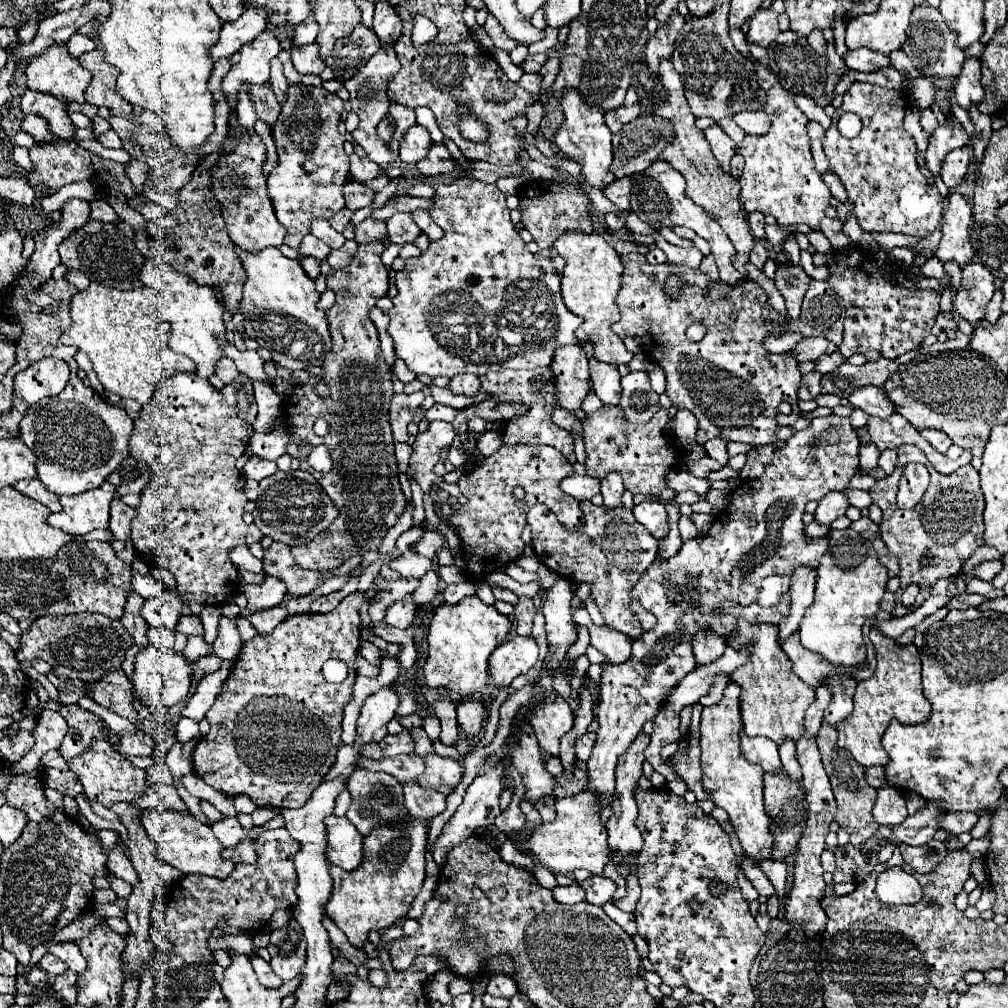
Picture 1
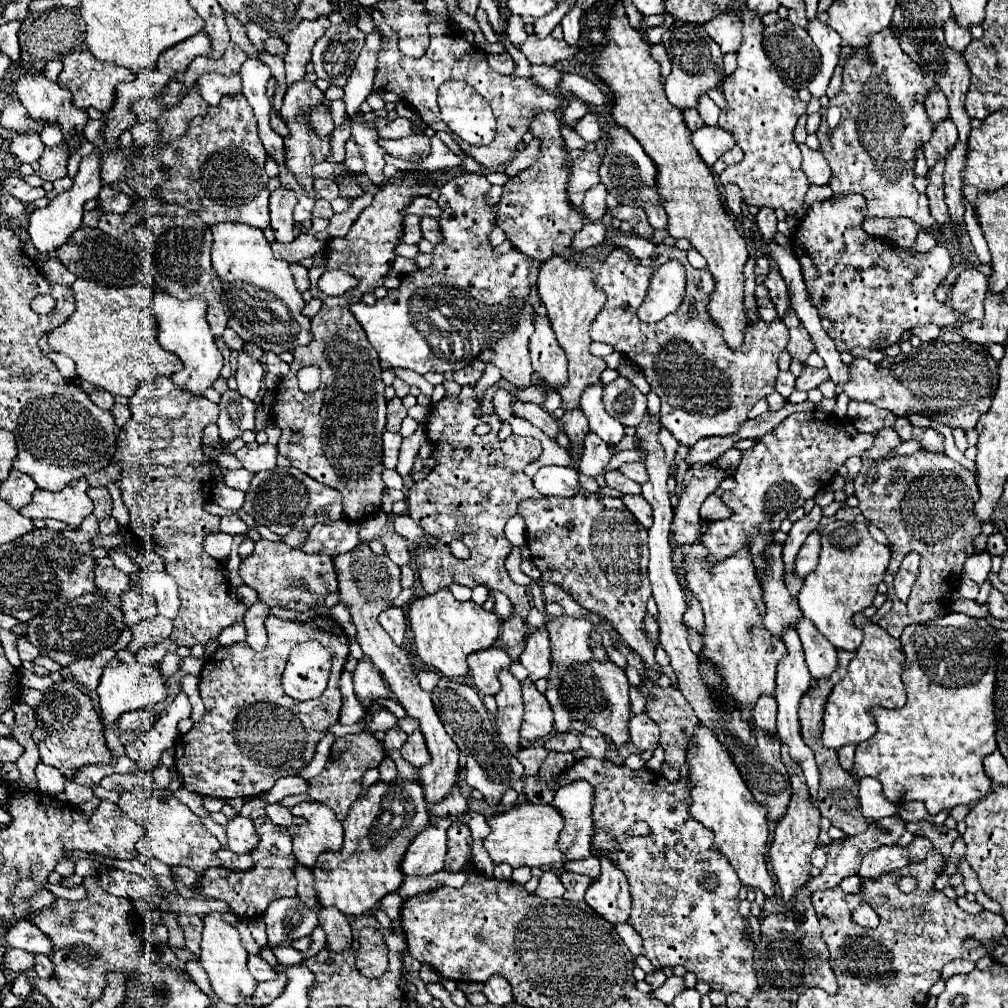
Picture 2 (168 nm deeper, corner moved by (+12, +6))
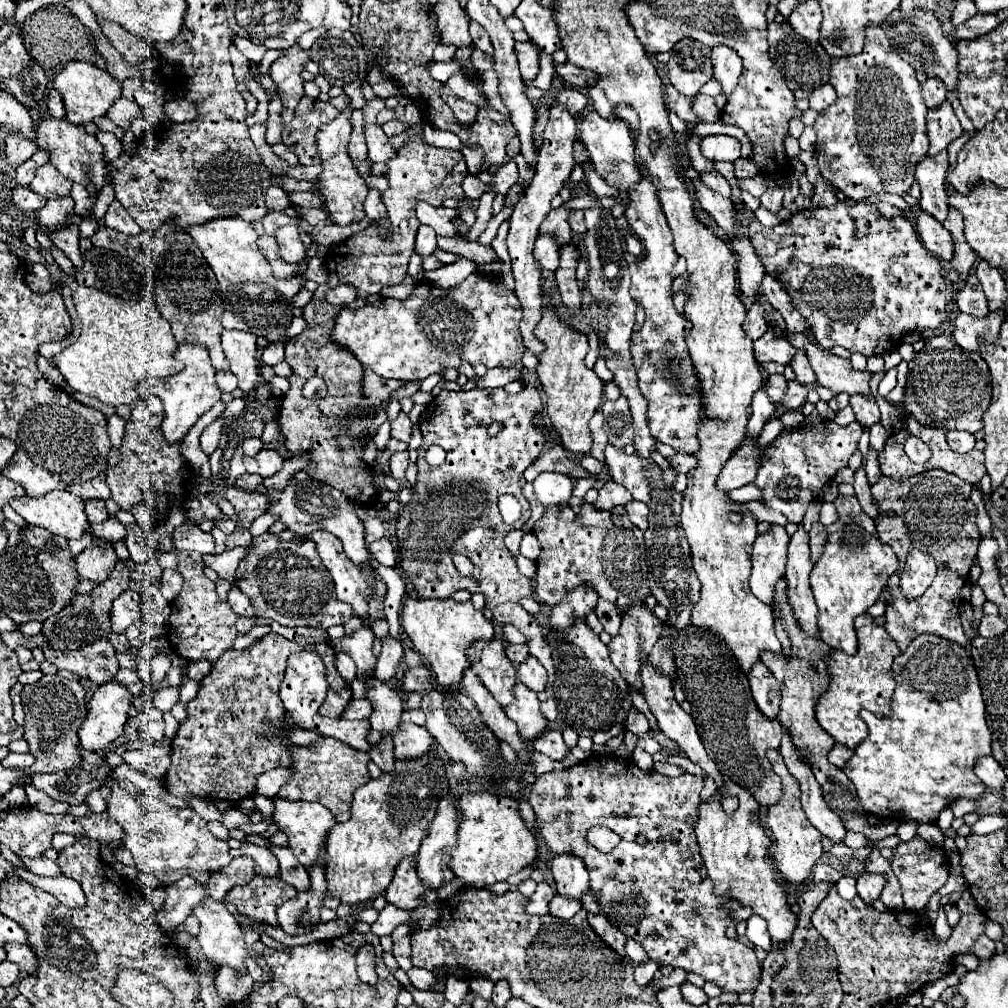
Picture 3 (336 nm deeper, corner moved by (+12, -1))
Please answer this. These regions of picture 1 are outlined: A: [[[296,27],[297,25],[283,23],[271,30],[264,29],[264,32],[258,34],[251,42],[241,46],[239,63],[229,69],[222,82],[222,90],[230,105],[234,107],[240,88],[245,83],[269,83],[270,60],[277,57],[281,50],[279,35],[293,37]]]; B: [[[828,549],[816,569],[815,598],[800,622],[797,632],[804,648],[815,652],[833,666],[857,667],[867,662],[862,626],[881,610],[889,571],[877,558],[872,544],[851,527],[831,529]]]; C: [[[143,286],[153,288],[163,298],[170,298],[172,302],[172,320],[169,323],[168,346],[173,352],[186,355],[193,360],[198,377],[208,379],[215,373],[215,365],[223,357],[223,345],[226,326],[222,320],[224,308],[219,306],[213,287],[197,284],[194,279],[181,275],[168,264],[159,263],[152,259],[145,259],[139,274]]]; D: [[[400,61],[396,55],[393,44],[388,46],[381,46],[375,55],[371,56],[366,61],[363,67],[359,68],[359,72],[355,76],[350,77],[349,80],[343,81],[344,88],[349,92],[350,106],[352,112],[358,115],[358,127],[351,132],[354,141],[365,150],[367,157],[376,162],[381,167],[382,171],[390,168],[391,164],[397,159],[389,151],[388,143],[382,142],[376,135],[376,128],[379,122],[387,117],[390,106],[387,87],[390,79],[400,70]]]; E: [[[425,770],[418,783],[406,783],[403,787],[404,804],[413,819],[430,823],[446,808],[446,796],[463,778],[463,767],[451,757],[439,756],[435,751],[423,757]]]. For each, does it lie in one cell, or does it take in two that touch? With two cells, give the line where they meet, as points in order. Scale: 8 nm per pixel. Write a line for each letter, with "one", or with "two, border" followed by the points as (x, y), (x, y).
A: one
B: one
C: one
D: one
E: two, border (418, 783), (423, 787), (435, 789), (445, 796)

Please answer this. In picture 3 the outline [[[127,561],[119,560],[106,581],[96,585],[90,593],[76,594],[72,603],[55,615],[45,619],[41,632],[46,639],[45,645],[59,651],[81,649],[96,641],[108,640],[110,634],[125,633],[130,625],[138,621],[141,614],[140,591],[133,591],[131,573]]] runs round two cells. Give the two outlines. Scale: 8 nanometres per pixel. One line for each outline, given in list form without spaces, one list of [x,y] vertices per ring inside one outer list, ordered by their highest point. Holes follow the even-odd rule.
[[[119,560],[106,581],[96,585],[90,593],[76,594],[72,603],[64,607],[55,615],[45,619],[41,625],[41,632],[46,639],[45,645],[59,651],[73,651],[81,649],[96,641],[108,640],[112,631],[110,622],[113,601],[131,587],[131,573],[127,561]]]
[[[131,586],[113,601],[110,622],[114,633],[125,633],[140,617],[141,594],[133,589]]]

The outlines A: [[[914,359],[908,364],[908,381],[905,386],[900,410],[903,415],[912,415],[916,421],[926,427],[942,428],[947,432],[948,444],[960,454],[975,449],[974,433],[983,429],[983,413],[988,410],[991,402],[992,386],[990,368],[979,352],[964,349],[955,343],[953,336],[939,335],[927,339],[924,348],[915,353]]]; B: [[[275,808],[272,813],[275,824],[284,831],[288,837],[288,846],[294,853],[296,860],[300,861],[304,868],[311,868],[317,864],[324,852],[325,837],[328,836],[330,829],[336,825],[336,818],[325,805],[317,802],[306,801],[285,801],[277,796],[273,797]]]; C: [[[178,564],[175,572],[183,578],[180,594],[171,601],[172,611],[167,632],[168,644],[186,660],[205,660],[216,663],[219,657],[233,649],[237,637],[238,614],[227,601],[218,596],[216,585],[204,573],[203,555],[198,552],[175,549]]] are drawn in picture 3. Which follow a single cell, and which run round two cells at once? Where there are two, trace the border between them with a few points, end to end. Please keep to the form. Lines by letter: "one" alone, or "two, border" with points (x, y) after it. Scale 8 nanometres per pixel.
A: two, border (946, 431), (956, 428), (967, 430), (973, 434)
B: one
C: one

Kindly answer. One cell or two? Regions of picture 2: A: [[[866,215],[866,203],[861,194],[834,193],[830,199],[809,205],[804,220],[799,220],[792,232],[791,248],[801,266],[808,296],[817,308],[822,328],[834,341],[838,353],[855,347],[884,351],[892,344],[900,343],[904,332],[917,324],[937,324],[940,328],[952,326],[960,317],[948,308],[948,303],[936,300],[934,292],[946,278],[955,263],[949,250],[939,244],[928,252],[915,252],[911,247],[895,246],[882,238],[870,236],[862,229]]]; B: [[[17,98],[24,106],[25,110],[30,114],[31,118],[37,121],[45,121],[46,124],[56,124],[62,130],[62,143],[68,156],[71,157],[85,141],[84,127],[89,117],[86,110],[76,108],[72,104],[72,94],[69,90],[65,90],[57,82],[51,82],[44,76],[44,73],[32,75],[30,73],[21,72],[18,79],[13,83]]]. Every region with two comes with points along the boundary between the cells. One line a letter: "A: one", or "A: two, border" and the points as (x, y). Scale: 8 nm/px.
A: one
B: one

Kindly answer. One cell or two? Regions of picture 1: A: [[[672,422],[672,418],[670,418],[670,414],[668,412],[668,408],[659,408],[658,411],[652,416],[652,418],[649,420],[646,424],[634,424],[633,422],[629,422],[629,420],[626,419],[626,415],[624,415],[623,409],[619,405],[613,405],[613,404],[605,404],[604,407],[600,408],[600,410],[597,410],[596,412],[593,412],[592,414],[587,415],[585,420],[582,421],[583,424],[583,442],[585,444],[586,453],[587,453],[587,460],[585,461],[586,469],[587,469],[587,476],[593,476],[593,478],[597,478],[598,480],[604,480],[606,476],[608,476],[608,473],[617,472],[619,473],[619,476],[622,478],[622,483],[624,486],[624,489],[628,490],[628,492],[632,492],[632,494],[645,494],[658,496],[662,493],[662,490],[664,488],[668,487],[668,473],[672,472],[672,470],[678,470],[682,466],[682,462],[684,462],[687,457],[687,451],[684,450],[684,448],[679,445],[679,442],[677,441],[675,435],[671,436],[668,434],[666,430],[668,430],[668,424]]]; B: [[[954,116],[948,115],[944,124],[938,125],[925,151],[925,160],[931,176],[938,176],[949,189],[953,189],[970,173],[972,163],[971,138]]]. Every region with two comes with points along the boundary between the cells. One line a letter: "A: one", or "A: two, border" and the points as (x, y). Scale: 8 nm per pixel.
A: one
B: two, border (969, 146), (965, 144), (954, 148), (942, 160), (939, 176)

